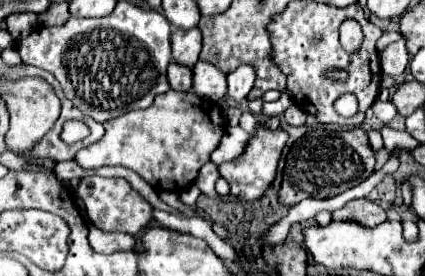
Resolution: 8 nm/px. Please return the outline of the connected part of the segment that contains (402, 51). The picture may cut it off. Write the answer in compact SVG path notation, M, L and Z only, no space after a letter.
M401 37L399 41L391 43L383 53L381 53L381 71L389 77L399 77L409 61L409 53L407 53L407 41L405 37Z

